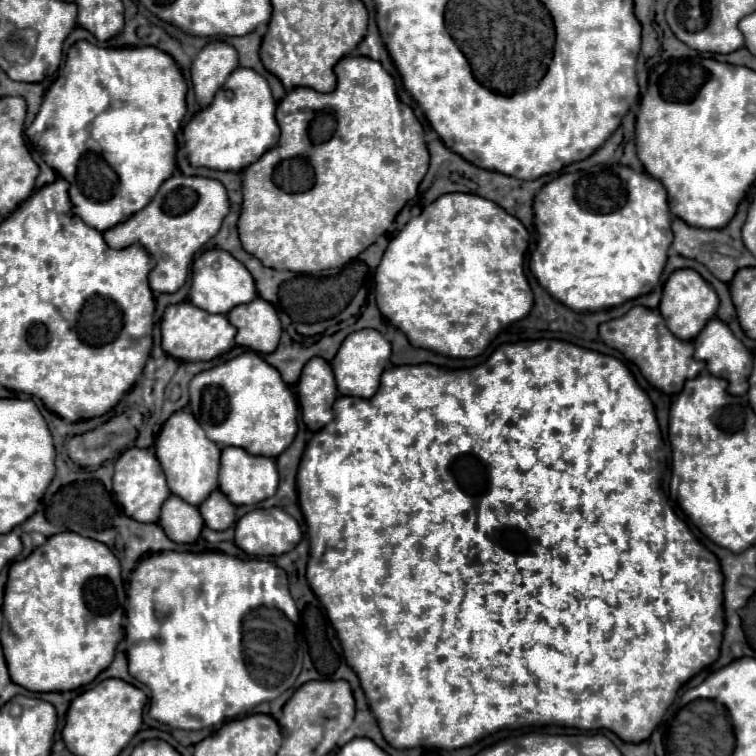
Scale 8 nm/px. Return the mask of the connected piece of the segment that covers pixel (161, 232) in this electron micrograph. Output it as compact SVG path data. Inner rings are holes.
M175 172L161 184L155 198L143 210L135 212L125 222L119 222L117 226L105 230L103 236L105 242L115 250L131 246L135 242L143 244L157 262L155 270L151 270L149 276L151 290L171 294L185 284L195 252L199 252L201 246L211 236L215 236L227 212L227 190L219 180L203 176L185 176L181 172Z

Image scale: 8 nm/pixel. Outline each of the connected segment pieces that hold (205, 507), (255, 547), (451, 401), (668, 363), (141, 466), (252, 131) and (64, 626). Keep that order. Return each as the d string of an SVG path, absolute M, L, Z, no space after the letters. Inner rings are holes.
M219 490L211 492L209 498L203 500L199 512L203 512L205 526L211 530L227 530L235 522L235 506Z
M257 508L247 512L235 526L235 544L251 556L279 556L293 550L301 540L301 530L295 518L281 508Z
M525 340L517 344L503 344L499 346L489 360L473 368L461 370L445 370L439 366L419 364L419 366L399 366L393 370L385 370L381 376L381 388L373 398L353 398L353 396L339 396L333 404L333 420L327 428L313 434L309 440L305 454L299 464L297 472L297 492L299 492L299 506L305 516L307 524L306 537L311 546L311 558L307 564L307 580L315 596L323 602L327 616L335 628L337 637L343 649L343 656L347 664L357 672L361 680L361 688L369 700L371 712L375 714L385 740L393 748L413 748L413 746L435 746L435 748L463 748L501 728L515 728L515 726L545 726L545 724L559 724L559 726L573 726L579 730L611 730L623 742L643 742L651 736L655 726L661 722L665 710L675 700L677 690L701 672L705 666L717 660L721 648L721 632L723 632L723 572L719 566L717 556L707 550L695 536L687 524L681 520L669 506L665 494L659 490L659 449L662 437L659 424L655 420L655 410L649 396L637 386L635 378L631 376L629 368L617 360L615 356L599 354L571 342L561 340ZM401 522L407 522L409 530L403 536Z
M633 306L625 316L601 324L599 336L607 346L619 350L627 360L635 362L647 382L665 394L679 394L683 390L685 380L695 378L703 368L703 362L695 360L693 356L693 344L675 338L665 326L665 320L659 310Z
M129 448L117 458L115 474L113 474L113 492L119 504L123 506L125 514L139 522L157 522L159 508L163 500L171 494L167 488L161 464L149 448Z
M237 68L235 72L231 72L227 82L215 94L213 102L207 108L203 108L201 112L197 112L189 120L189 124L183 128L187 158L189 158L191 166L205 166L205 168L219 168L219 170L237 172L237 170L247 168L247 164L253 164L255 160L259 160L259 156L263 156L263 152L267 152L267 148L273 148L279 140L279 126L275 122L275 108L277 108L277 102L271 94L267 80L261 74L257 74L251 68Z
M61 532L37 548L29 558L11 564L5 584L3 632L1 646L9 666L11 680L31 692L65 692L77 690L95 680L113 656L123 638L121 624L125 616L125 588L121 580L117 556L97 540L79 536L75 532Z

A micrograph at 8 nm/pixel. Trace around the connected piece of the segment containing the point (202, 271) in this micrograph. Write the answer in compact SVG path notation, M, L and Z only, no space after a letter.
M211 248L201 252L201 256L193 262L193 278L191 278L191 290L189 290L189 300L191 304L199 304L199 308L207 312L223 312L227 314L235 304L247 304L253 298L257 298L255 282L251 272L235 260L229 252Z

